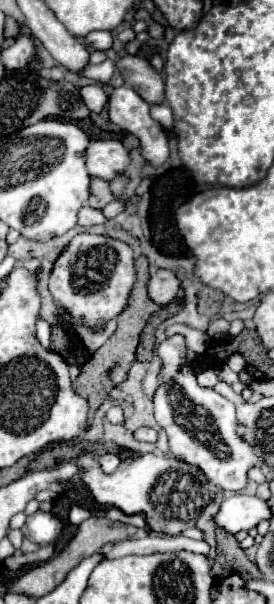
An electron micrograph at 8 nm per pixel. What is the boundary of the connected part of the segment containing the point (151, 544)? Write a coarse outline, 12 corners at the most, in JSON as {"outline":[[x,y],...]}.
{"outline":[[149,534],[103,546],[107,558],[189,550],[209,554],[209,544],[185,536]]}

